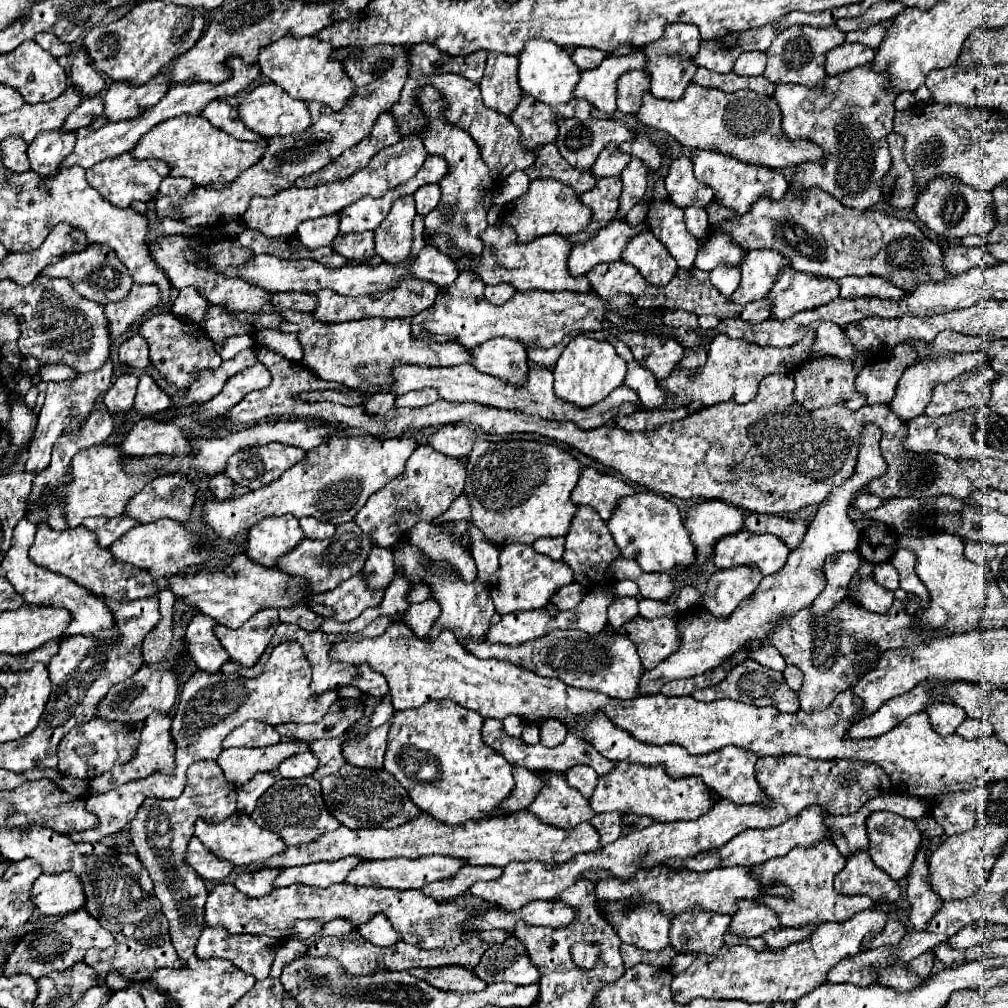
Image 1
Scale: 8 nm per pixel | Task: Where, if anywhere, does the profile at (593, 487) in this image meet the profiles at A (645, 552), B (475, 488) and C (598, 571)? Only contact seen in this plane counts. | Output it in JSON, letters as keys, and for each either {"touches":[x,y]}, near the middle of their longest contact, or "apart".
{"A":{"touches":[618,504]},"B":{"touches":[574,489]},"C":{"touches":[595,510]}}

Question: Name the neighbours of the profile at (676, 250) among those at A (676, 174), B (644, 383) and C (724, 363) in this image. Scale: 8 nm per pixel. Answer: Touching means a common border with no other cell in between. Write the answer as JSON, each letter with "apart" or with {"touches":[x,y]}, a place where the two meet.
{"A":{"touches":[676,204]},"B":"apart","C":"apart"}

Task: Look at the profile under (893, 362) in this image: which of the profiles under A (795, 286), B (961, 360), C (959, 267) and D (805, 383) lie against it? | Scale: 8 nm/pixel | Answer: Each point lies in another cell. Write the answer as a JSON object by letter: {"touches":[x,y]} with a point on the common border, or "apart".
{"A":"apart","B":{"touches":[901,375]},"C":"apart","D":{"touches":[858,390]}}

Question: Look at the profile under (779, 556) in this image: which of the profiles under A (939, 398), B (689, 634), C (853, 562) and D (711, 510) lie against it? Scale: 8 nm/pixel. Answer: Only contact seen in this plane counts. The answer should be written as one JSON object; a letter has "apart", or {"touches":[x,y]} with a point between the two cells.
{"A":"apart","B":{"touches":[781,567]},"C":"apart","D":{"touches":[723,537]}}

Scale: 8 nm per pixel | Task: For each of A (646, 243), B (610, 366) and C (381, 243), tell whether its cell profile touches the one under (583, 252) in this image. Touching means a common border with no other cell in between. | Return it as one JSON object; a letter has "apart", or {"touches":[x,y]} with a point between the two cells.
{"A":{"touches":[630,241]},"B":"apart","C":"apart"}

